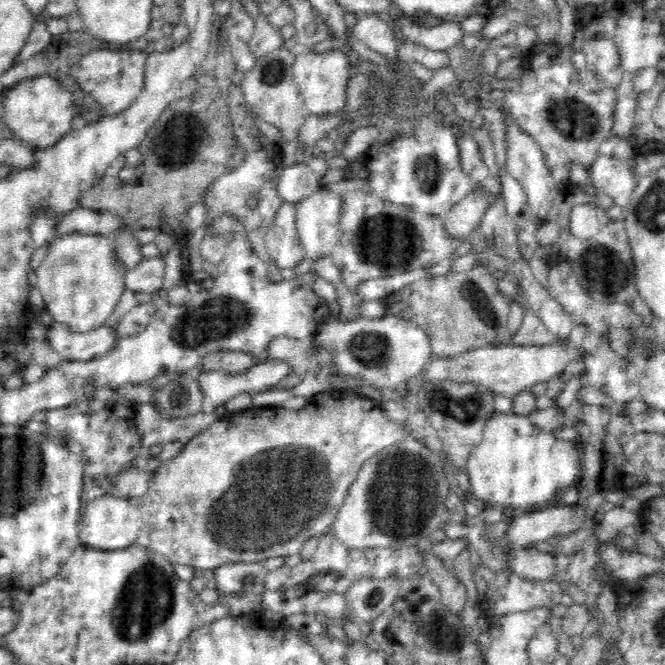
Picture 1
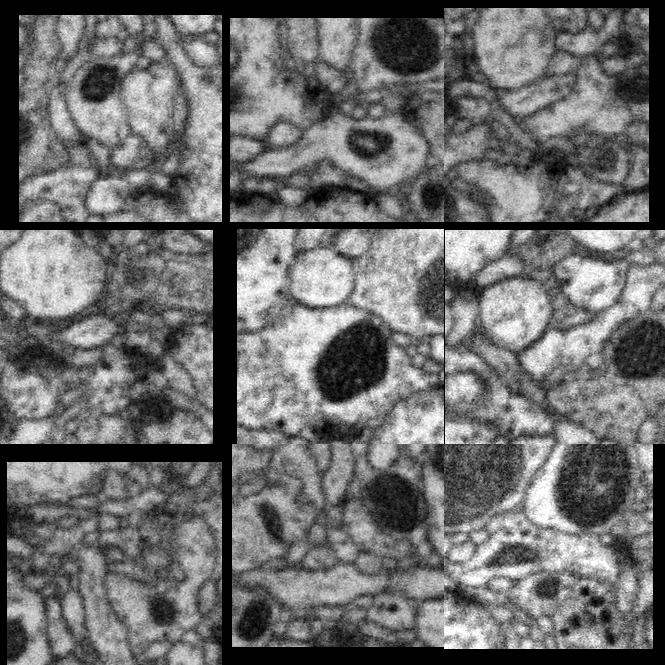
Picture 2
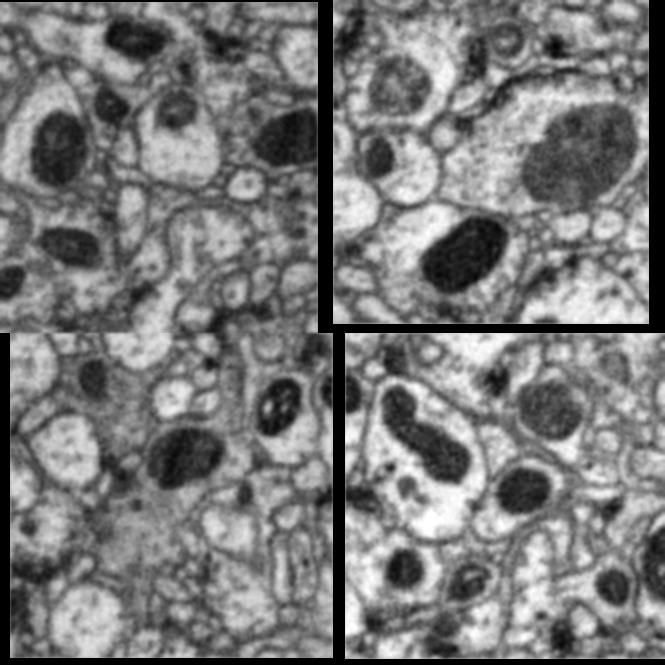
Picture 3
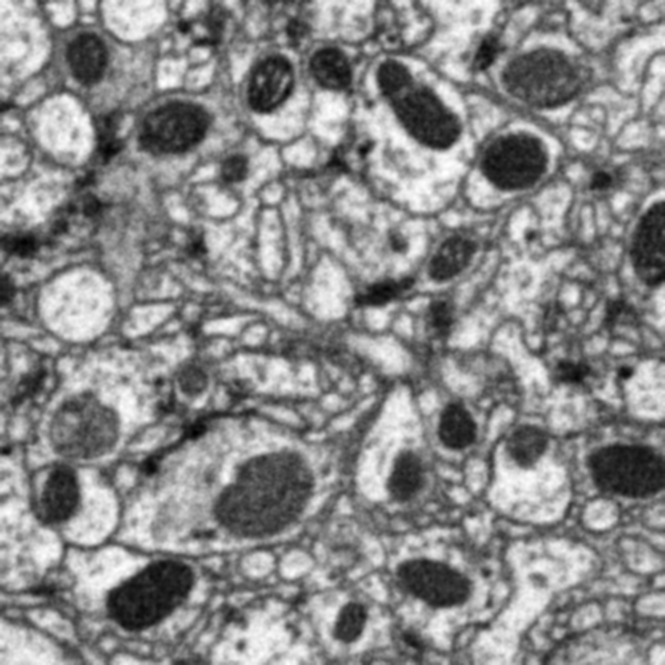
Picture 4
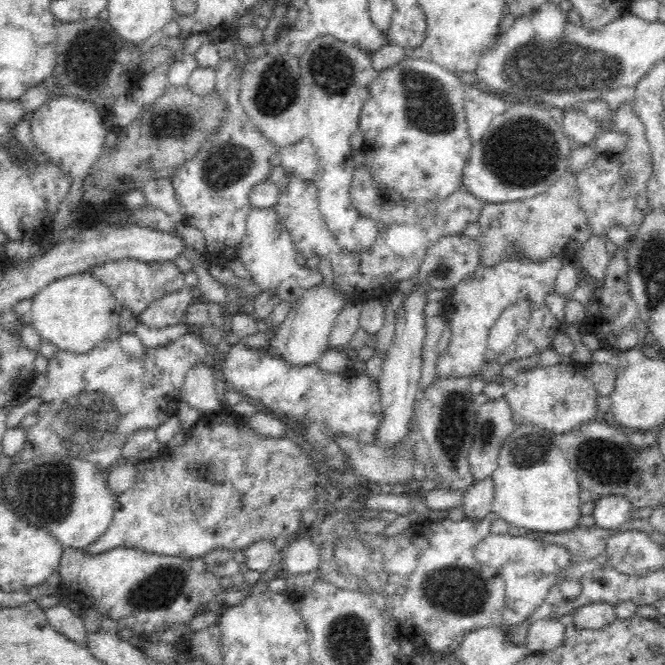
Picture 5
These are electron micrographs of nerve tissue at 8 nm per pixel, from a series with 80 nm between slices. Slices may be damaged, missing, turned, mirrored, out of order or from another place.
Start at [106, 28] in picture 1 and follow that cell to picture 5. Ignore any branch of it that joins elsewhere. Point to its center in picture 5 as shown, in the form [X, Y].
[144, 4]

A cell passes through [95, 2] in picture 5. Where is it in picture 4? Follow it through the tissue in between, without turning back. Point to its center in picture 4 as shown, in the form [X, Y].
[63, 12]

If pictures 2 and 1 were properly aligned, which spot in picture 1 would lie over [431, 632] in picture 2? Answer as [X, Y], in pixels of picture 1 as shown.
[652, 392]

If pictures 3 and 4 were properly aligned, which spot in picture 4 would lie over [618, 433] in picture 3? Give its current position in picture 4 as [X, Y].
[606, 107]

